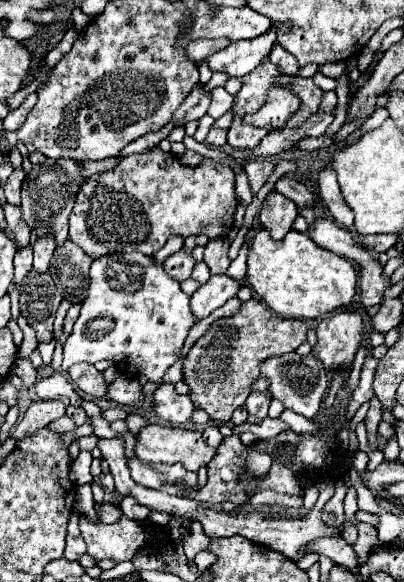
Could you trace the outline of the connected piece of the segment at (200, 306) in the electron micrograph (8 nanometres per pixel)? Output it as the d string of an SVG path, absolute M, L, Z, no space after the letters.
M226 274L212 276L206 284L202 284L190 298L190 310L194 312L196 320L210 316L216 308L226 304L226 300L238 294L238 282L228 278Z

